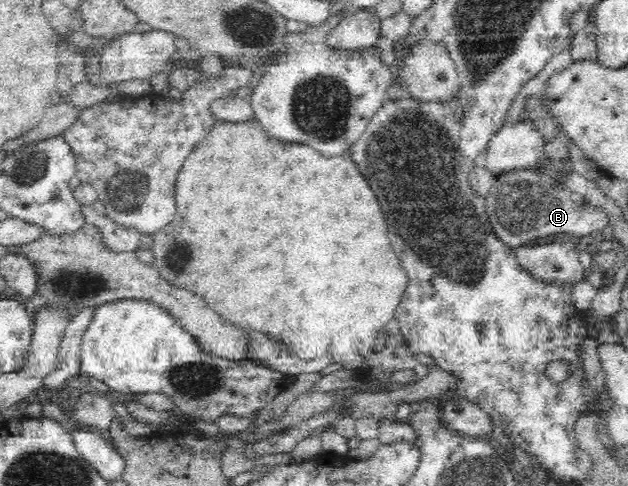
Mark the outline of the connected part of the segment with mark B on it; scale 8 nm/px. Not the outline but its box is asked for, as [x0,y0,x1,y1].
[485,167,609,248]

